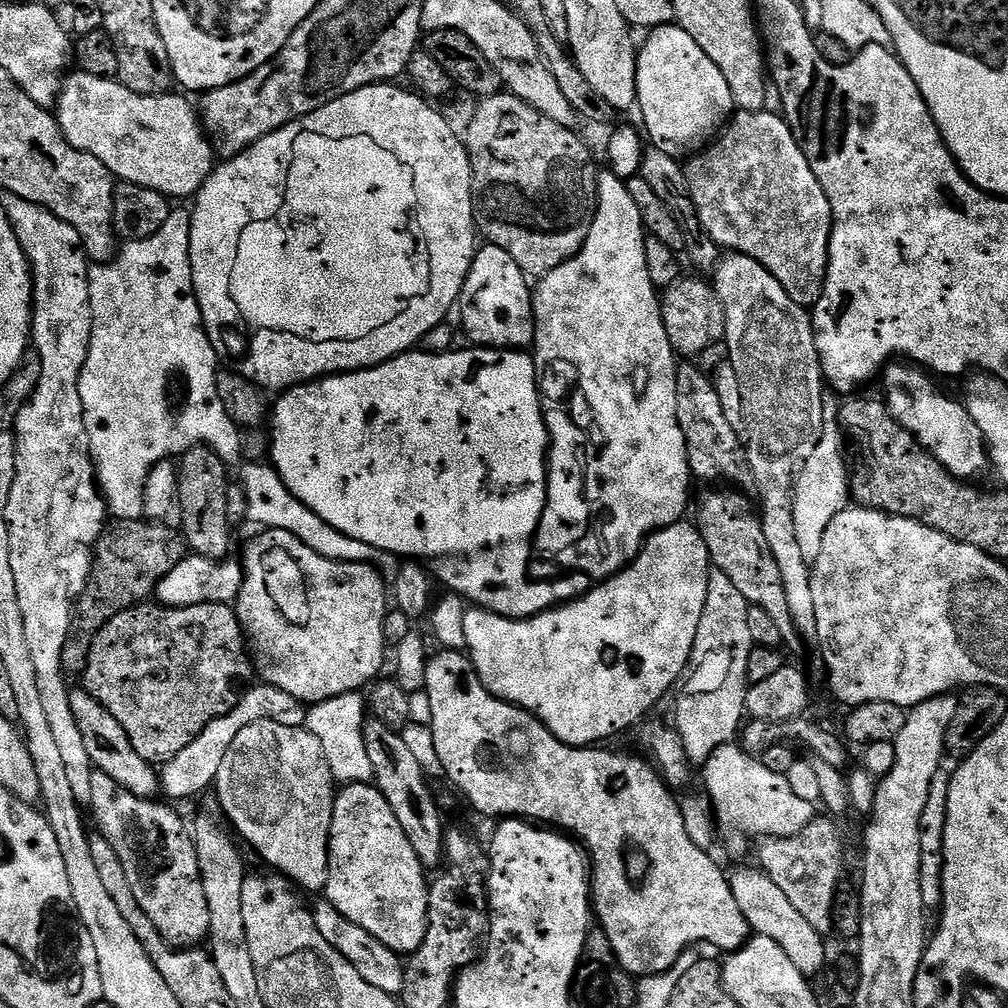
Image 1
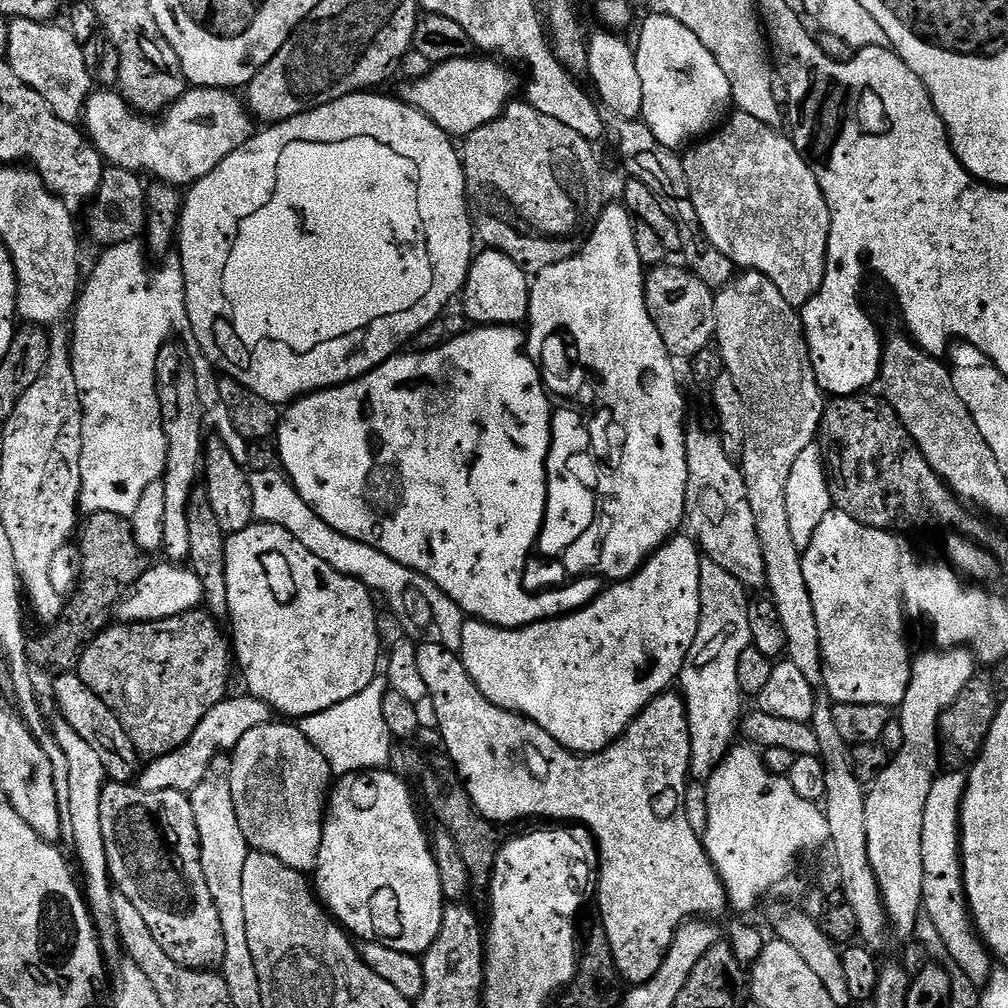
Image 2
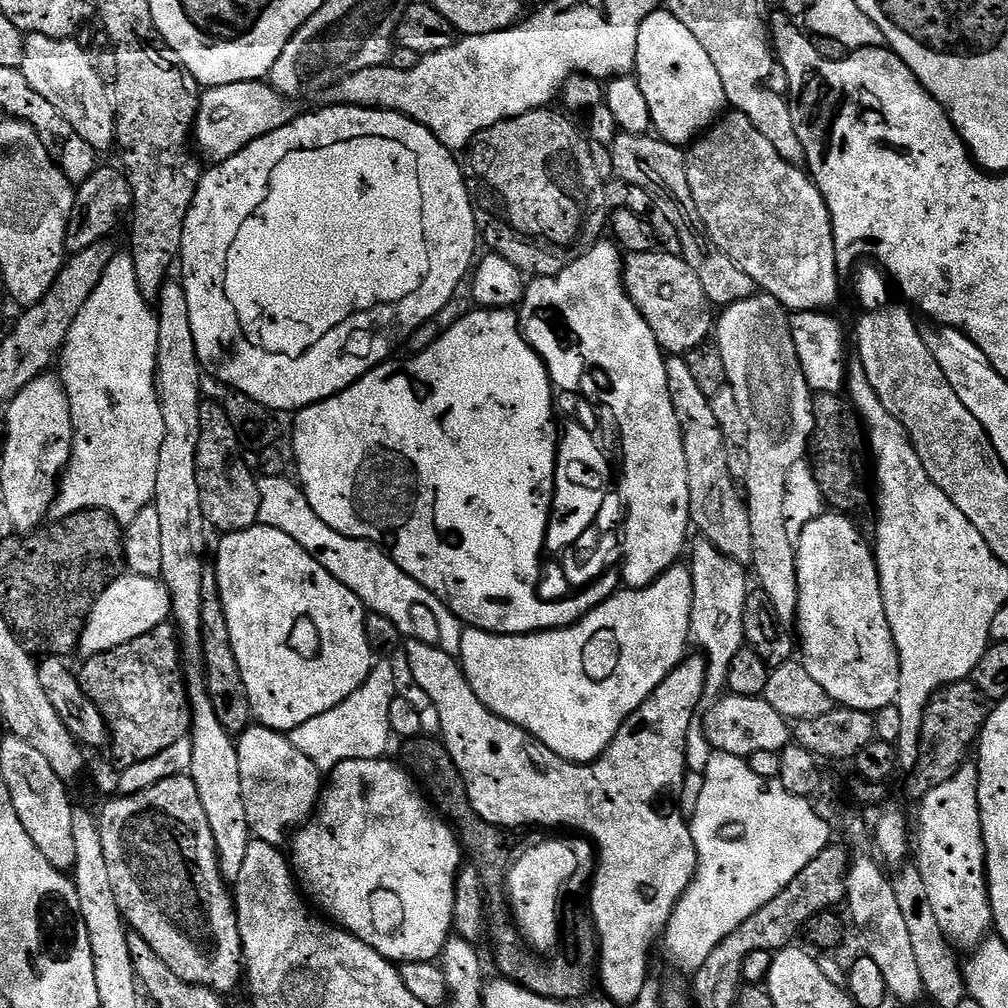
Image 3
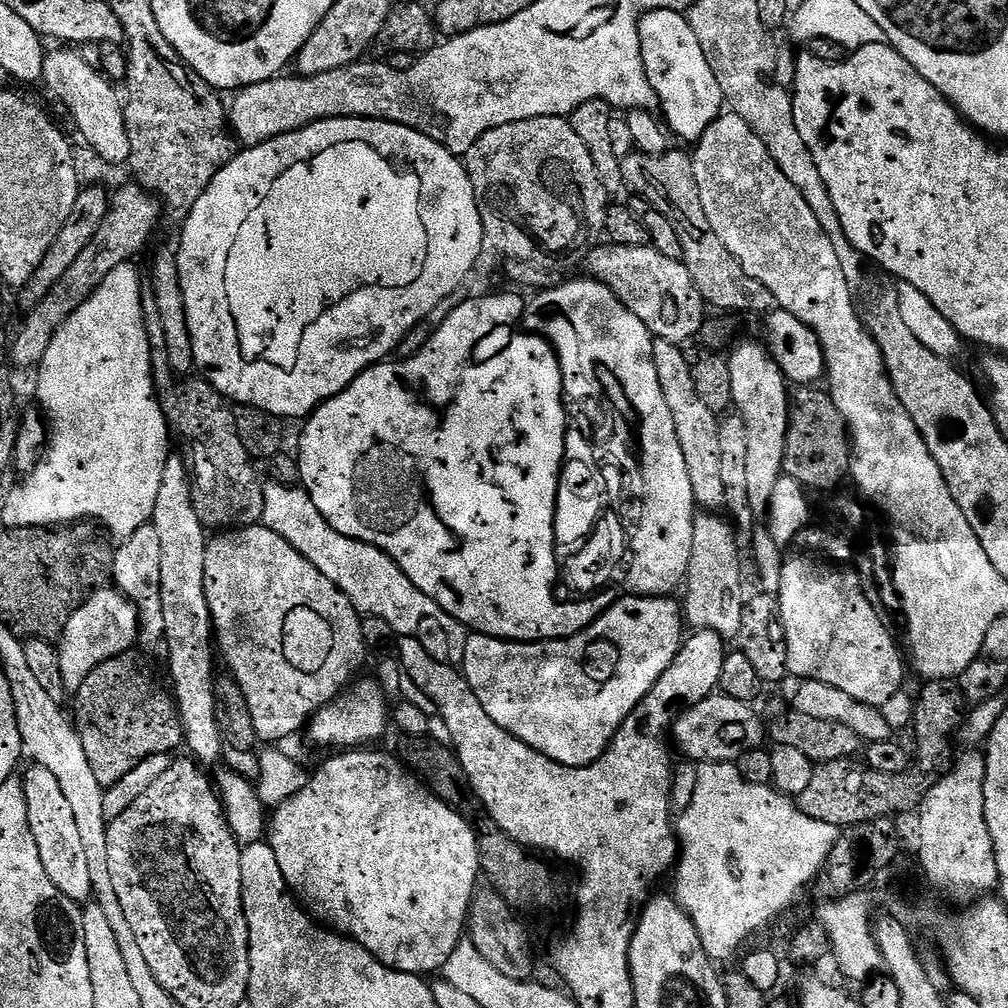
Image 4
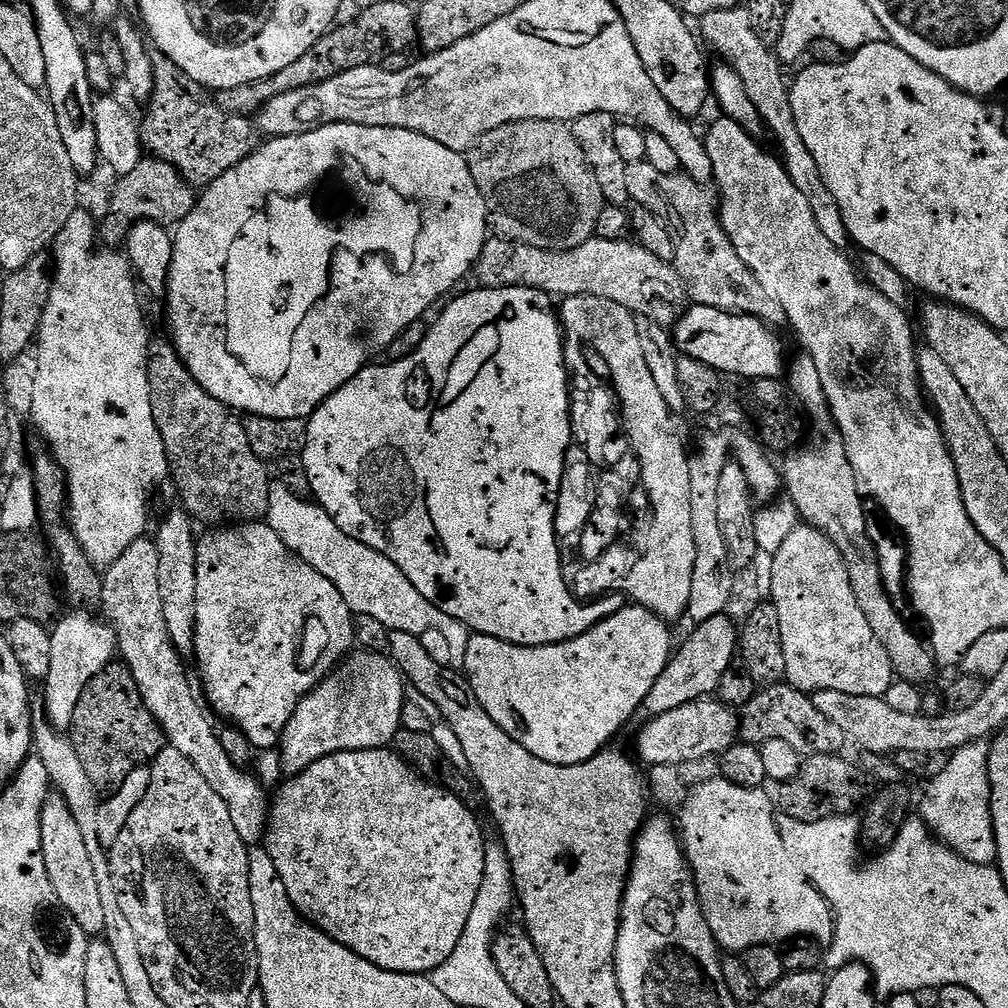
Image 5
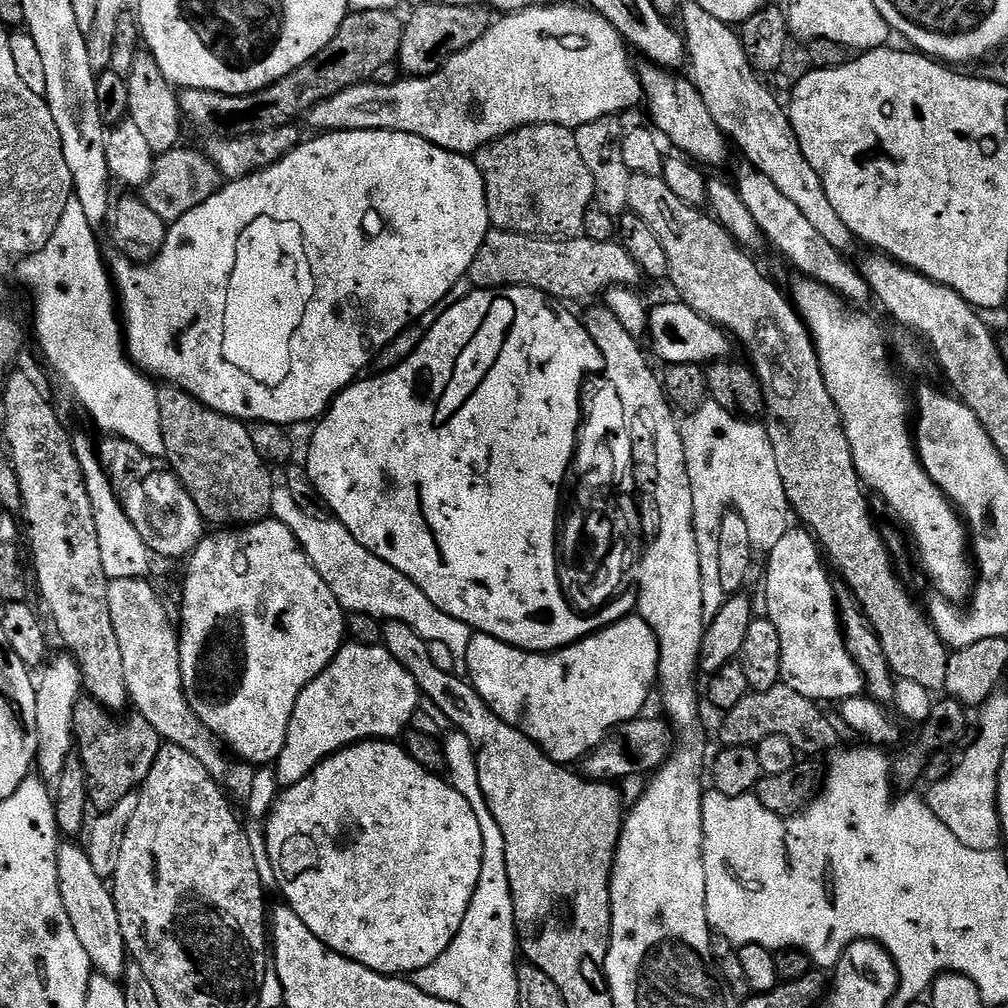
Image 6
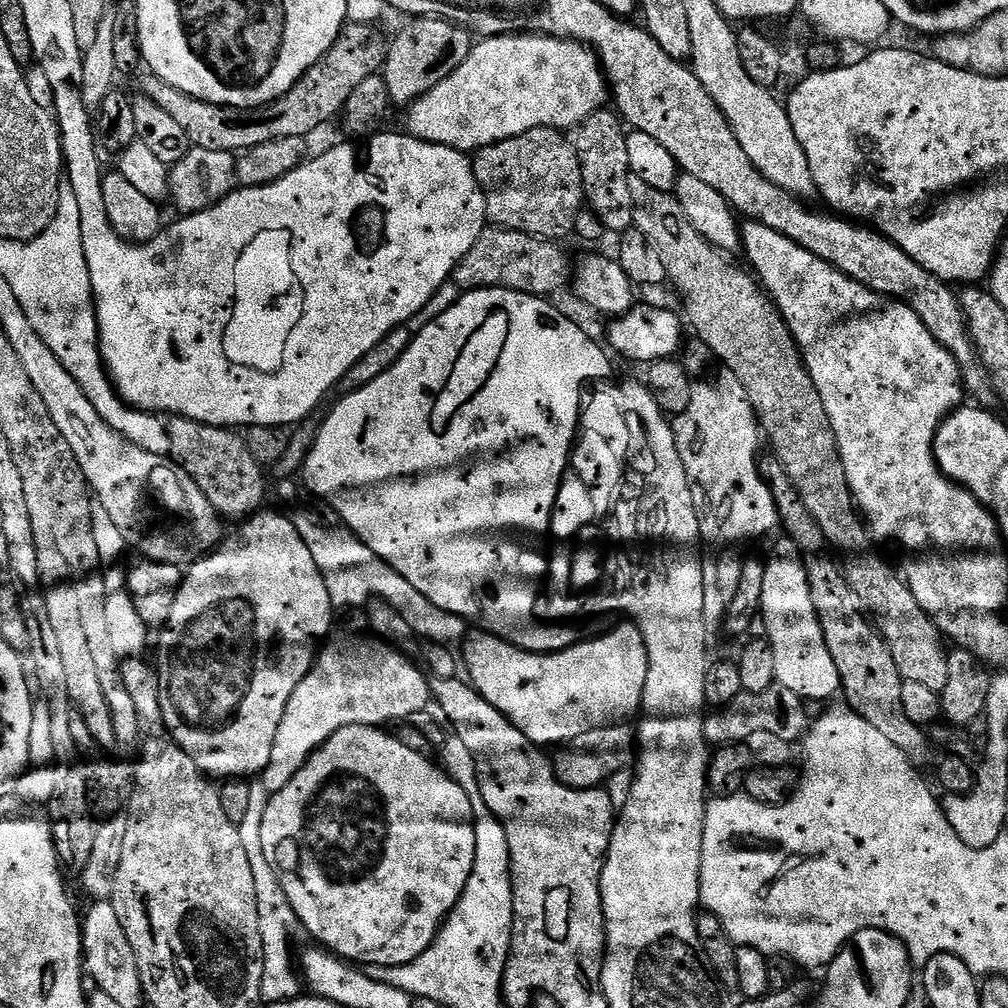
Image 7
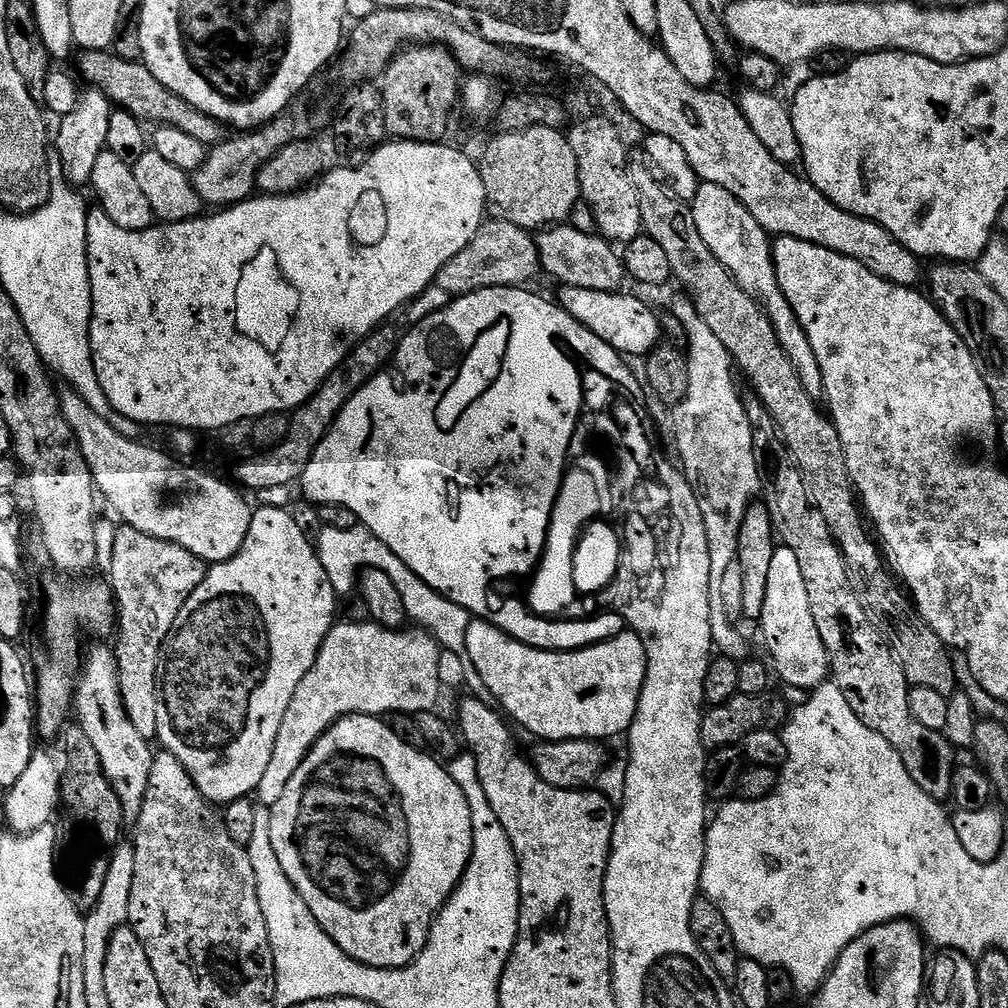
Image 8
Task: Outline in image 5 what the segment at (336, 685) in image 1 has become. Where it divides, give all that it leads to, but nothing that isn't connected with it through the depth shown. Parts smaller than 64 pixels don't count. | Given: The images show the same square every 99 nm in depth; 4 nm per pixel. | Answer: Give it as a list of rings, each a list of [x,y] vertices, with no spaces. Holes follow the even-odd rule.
[[[266,522],[239,523],[235,526],[220,526],[208,530],[205,536],[199,537],[196,545],[196,569],[198,570],[198,614],[196,615],[196,659],[200,662],[200,680],[204,683],[204,692],[212,703],[211,711],[225,716],[225,721],[239,728],[257,750],[276,748],[284,736],[286,726],[294,714],[294,710],[302,702],[308,692],[313,692],[321,682],[331,674],[332,669],[349,655],[354,648],[355,626],[354,614],[346,606],[342,594],[338,594],[338,586],[330,582],[330,578],[322,578],[314,566],[301,560],[288,549],[286,542],[274,534],[274,530]]]

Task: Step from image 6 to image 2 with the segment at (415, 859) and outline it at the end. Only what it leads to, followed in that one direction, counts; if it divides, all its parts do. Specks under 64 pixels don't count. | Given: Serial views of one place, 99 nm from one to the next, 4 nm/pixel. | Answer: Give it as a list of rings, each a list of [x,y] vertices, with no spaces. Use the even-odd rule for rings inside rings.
[[[390,771],[354,772],[335,781],[324,814],[314,891],[332,919],[357,941],[390,946],[390,950],[419,957],[438,938],[438,930],[442,930],[446,901],[442,878],[438,878],[438,862],[434,862],[430,832],[424,829],[416,809],[417,797],[414,792],[412,797],[411,790]]]

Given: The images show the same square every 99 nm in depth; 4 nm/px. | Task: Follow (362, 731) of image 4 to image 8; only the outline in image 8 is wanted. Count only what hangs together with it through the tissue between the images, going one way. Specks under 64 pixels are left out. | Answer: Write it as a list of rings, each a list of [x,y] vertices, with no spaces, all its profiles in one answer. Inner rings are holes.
[[[333,623],[320,647],[314,666],[298,682],[298,690],[294,690],[294,698],[290,698],[290,706],[286,710],[286,718],[282,718],[282,730],[278,730],[278,742],[274,742],[274,754],[270,754],[270,766],[266,766],[266,774],[262,774],[262,782],[256,787],[255,799],[265,809],[271,810],[282,798],[282,790],[286,790],[286,782],[294,778],[294,770],[302,766],[306,754],[318,742],[324,731],[341,720],[344,716],[379,716],[387,717],[393,712],[430,712],[437,707],[442,685],[438,678],[438,658],[441,647],[423,630],[393,630],[383,628],[381,624],[348,624]]]

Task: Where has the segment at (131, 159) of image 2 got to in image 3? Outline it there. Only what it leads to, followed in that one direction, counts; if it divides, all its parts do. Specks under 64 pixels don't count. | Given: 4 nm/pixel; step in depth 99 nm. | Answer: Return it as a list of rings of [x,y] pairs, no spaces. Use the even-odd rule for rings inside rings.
[[[251,80],[234,82],[230,86],[207,89],[200,97],[200,112],[196,115],[194,144],[208,162],[228,160],[250,142],[286,126],[298,115],[297,105],[273,90],[271,83]]]

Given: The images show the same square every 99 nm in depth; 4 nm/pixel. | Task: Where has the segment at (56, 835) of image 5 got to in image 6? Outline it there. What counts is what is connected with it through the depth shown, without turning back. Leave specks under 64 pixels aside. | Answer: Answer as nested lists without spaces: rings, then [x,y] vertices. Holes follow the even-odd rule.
[[[76,842],[64,843],[57,847],[56,857],[62,906],[66,906],[66,914],[70,914],[70,926],[74,926],[74,934],[78,934],[78,942],[82,942],[93,969],[99,975],[123,977],[124,969],[130,960],[130,953],[124,946],[122,926],[111,887],[106,883],[105,877],[94,874],[94,865],[91,864],[87,851],[81,845],[79,848],[74,844]]]

